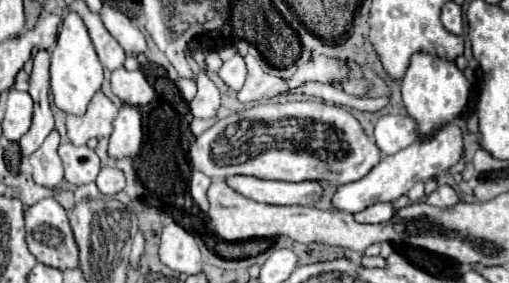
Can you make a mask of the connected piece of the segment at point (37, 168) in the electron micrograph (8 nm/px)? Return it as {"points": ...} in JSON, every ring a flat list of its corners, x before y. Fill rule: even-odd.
{"points":[[58,130,50,132,50,136,44,140,44,144,28,156,28,162,32,166,32,176,34,182,40,186,50,186,58,188,60,182,64,180,64,170,62,170,62,160,58,156,58,146,60,146,60,134]]}

